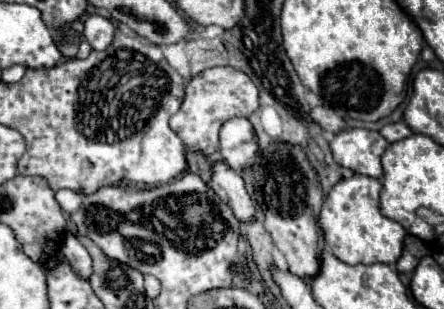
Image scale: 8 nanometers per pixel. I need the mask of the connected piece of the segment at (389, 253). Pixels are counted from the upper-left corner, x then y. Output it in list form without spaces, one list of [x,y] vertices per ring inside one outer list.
[[[354,174],[348,180],[338,182],[324,198],[320,212],[320,226],[332,254],[344,264],[396,264],[402,256],[406,230],[398,222],[382,216],[380,212],[382,182],[370,176]]]

